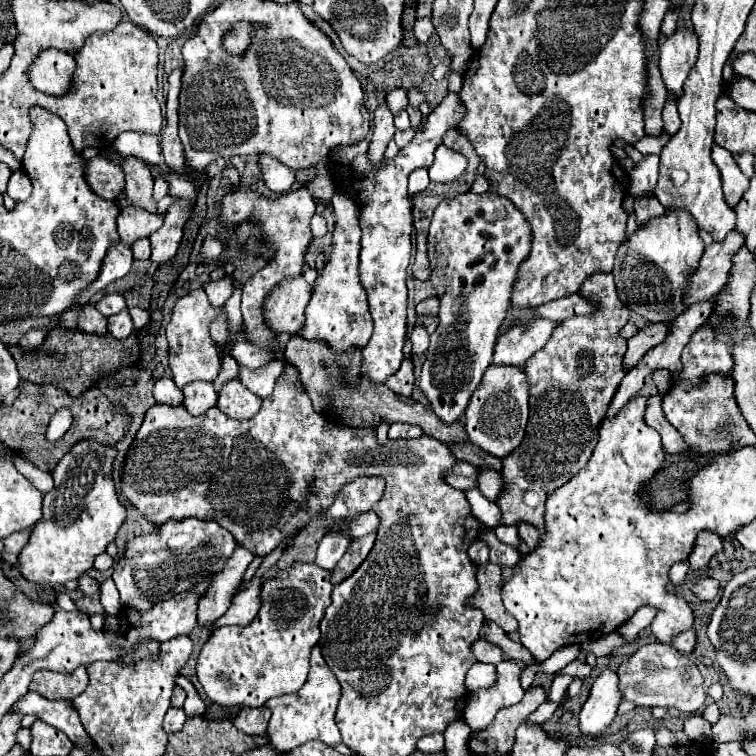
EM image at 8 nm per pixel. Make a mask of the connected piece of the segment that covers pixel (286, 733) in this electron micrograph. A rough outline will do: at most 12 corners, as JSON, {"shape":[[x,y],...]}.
{"shape":[[312,649],[306,683],[268,699],[268,745],[340,745],[340,685]]}

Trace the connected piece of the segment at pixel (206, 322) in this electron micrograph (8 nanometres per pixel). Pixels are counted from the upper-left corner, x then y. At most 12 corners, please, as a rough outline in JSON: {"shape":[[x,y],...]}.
{"shape":[[202,289],[178,297],[166,325],[168,367],[182,389],[214,381],[220,315]]}

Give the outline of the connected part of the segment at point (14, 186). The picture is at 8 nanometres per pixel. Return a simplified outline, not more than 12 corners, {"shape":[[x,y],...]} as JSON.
{"shape":[[18,169],[8,183],[8,195],[14,201],[30,197],[28,175]]}

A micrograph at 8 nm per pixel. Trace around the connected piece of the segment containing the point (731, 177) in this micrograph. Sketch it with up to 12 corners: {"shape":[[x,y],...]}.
{"shape":[[714,145],[724,199],[734,207],[748,189],[736,159]]}

